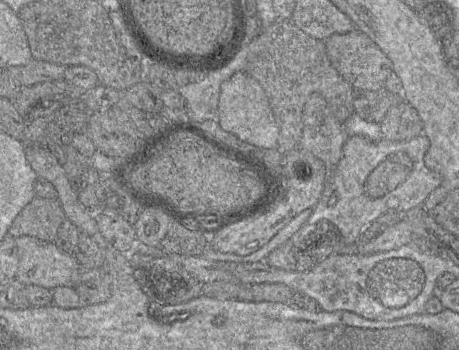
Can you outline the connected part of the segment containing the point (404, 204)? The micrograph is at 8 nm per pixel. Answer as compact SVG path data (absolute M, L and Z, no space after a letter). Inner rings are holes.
M424 134L408 141L371 141L360 135L350 135L310 217L265 261L272 267L286 271L307 271L317 265L307 245L315 245L324 236L327 236L327 246L333 243L334 238L346 245L355 244L361 230L382 214L388 211L405 213L423 205L429 194L442 183L442 176L424 163L429 145ZM314 229L318 235L312 239Z

